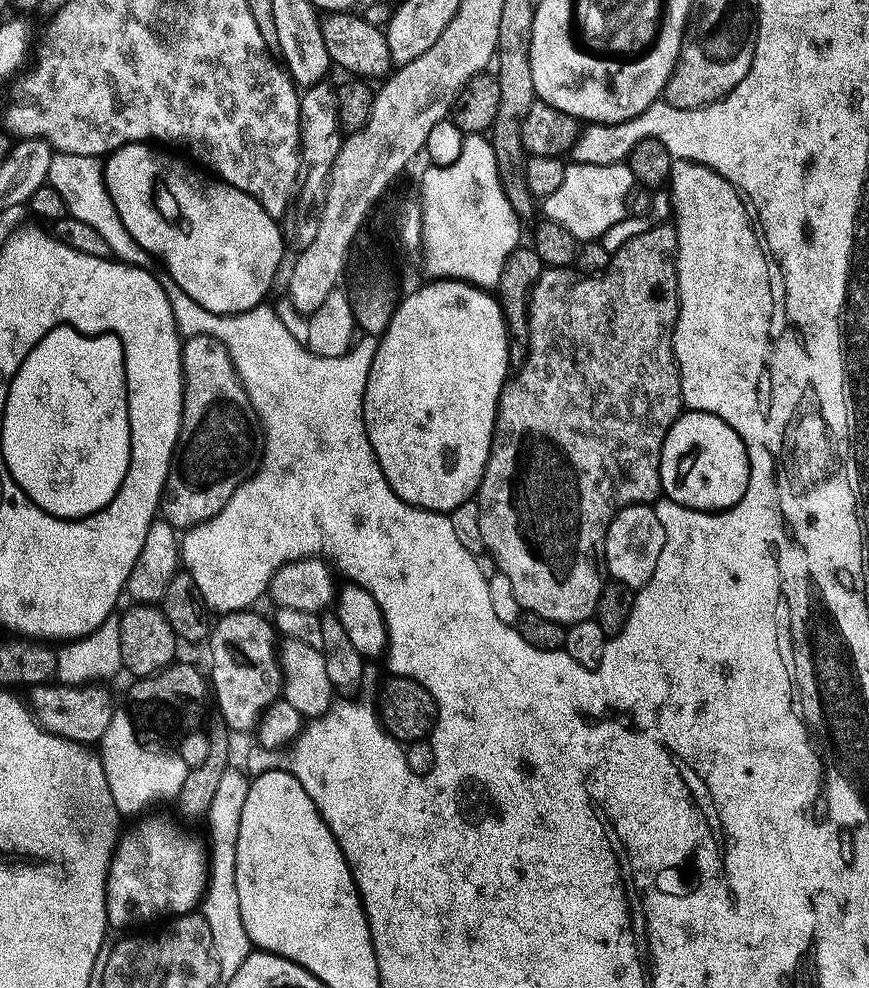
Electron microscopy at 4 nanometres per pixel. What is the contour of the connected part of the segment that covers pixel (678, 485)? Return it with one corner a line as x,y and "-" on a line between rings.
685,411
670,430
662,450
663,495
695,512
726,512
746,498
750,486
750,458
742,438
722,418

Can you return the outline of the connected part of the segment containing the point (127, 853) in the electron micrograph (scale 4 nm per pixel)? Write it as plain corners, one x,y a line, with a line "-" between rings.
144,818
133,832
125,831
122,839
116,846
116,853
112,856
112,869
108,871
108,922
113,929
136,928
139,924
148,924
152,916
166,916
165,918
177,918
179,916
191,916
203,905
205,895
210,883
210,856
196,840
187,840
174,825
168,820
148,820

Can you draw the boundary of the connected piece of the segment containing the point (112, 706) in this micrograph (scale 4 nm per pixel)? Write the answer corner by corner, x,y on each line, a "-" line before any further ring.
96,682
87,686
55,687
41,686
31,689
30,707
32,715
36,717
36,723
41,724
51,736
85,746
99,745
118,711
116,700
108,689
111,687
101,686

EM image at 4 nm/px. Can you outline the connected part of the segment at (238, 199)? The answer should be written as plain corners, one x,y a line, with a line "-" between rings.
127,144
125,148
120,148
107,157
106,163
103,165
104,185
108,187
110,198
120,215
120,221
126,226
126,230
130,230
130,238
134,238
134,242
138,242
138,246
142,246
142,250
147,252
153,261
160,260
161,266
168,271
169,277
167,279
171,283
177,284
186,294
190,294
190,298
194,298
194,302
198,302
198,306
202,306
202,310
210,310
210,314
218,314
219,316
237,316
253,312
255,308
261,307
267,301
264,299
271,294
272,287
276,284
276,275
279,274
280,267
284,264
286,245
283,227
273,216
266,214
266,210
262,210
262,206
250,194
232,188
229,184
216,178
203,180
195,172
195,170
197,171
195,167
192,167
193,169
187,168
182,161
175,160
174,157
167,156
164,152
167,151
157,150
148,144

